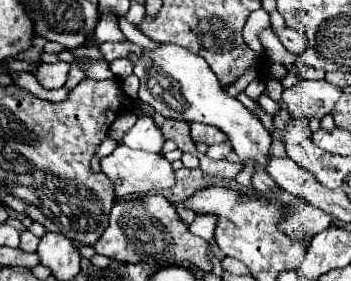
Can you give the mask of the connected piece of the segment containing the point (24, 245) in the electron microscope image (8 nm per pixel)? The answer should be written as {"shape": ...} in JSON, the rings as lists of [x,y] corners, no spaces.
{"shape":[[[29,230],[21,232],[21,244],[19,244],[19,248],[21,248],[21,250],[35,252],[35,250],[37,250],[37,244],[39,244],[39,238],[37,238],[37,236],[33,236]]]}

